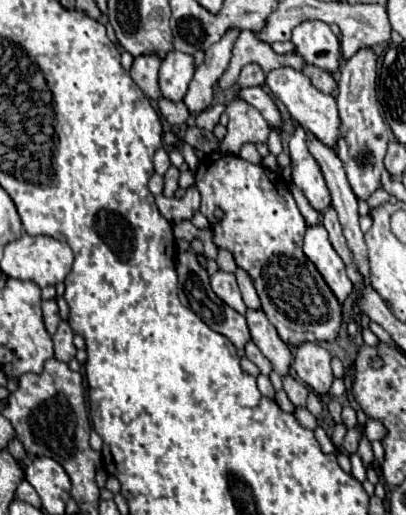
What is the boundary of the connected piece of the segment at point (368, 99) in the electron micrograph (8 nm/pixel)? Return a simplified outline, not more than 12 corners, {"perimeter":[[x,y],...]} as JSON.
{"perimeter":[[376,55],[342,63],[336,155],[354,195],[380,187],[388,127]]}

